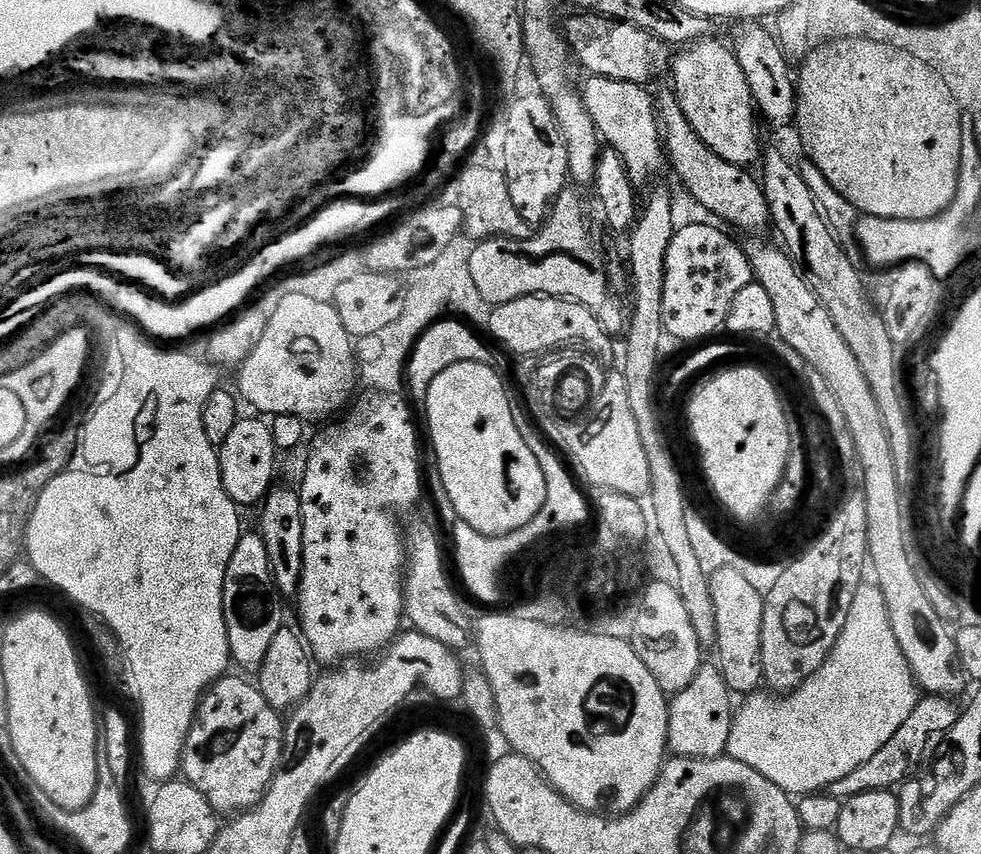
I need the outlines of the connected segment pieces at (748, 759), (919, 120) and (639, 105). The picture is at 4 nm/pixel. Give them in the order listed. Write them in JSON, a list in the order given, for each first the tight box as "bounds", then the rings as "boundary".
[{"bounds":[727,583,920,797],"boundary":[[[871,583],[861,584],[834,650],[802,687],[783,698],[757,690],[743,701],[741,708],[739,705],[735,709],[727,755],[758,770],[758,774],[793,797],[827,790],[836,780],[868,762],[894,737],[919,702],[920,690],[892,629],[884,592]]]},{"bounds":[794,38,962,222],"boundary":[[[854,38],[853,41],[834,40],[824,42],[817,48],[805,55],[799,65],[796,82],[796,118],[794,121],[794,132],[800,135],[800,144],[804,147],[803,155],[826,177],[826,182],[846,198],[866,216],[877,216],[878,218],[902,218],[913,222],[926,222],[942,214],[956,197],[958,190],[958,166],[962,158],[962,109],[950,89],[937,70],[926,66],[921,59],[900,50],[895,46],[888,46],[885,43],[863,41]]]},{"bounds":[582,75,666,186],"boundary":[[[589,75],[587,79],[584,88],[582,84],[582,95],[590,118],[594,118],[594,126],[599,130],[603,143],[622,158],[632,183],[643,186],[666,168],[662,129],[656,118],[653,93],[648,93],[647,87],[605,76]]]}]

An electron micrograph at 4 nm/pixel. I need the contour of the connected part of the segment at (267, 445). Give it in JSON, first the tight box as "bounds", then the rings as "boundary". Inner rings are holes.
{"bounds":[218,418,278,506],"boundary":[[[248,418],[239,420],[234,426],[234,430],[230,430],[226,442],[219,445],[218,448],[222,486],[237,506],[259,505],[267,493],[271,491],[276,480],[274,478],[278,449],[274,442],[272,425],[267,419],[256,419],[260,420],[248,420]]]}

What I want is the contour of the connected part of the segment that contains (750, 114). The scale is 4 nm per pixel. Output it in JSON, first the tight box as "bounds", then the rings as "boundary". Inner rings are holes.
{"bounds":[670,38,762,169],"boundary":[[[717,38],[700,40],[683,49],[680,57],[670,64],[670,76],[676,79],[674,91],[682,106],[682,114],[686,114],[686,122],[694,126],[698,138],[718,154],[726,162],[747,169],[761,159],[762,145],[756,133],[758,113],[752,102],[750,86],[746,82],[746,74],[742,74],[742,66],[738,66],[738,58],[731,47],[728,48]]]}

